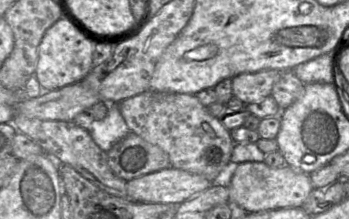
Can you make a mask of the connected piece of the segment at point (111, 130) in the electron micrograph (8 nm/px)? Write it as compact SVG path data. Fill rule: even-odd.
M110 104L106 117L93 122L88 132L94 142L104 152L108 152L116 143L125 138L130 130L120 113L118 104Z

